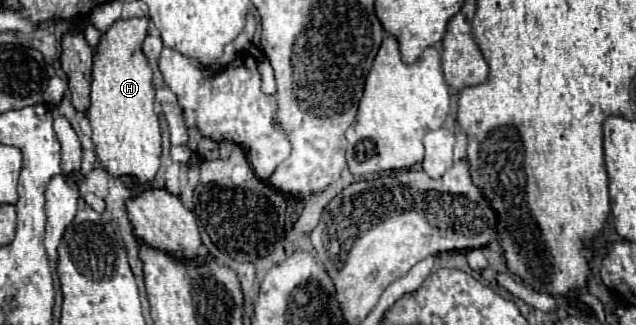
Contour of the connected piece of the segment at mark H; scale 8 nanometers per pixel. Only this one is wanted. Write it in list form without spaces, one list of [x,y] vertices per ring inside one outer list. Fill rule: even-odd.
[[[147,17],[117,19],[101,35],[97,55],[93,57],[91,105],[87,109],[93,127],[91,139],[101,165],[113,177],[127,173],[141,183],[153,181],[161,157],[161,129],[159,117],[153,109],[153,71],[141,49],[143,39],[147,37],[147,27]]]

